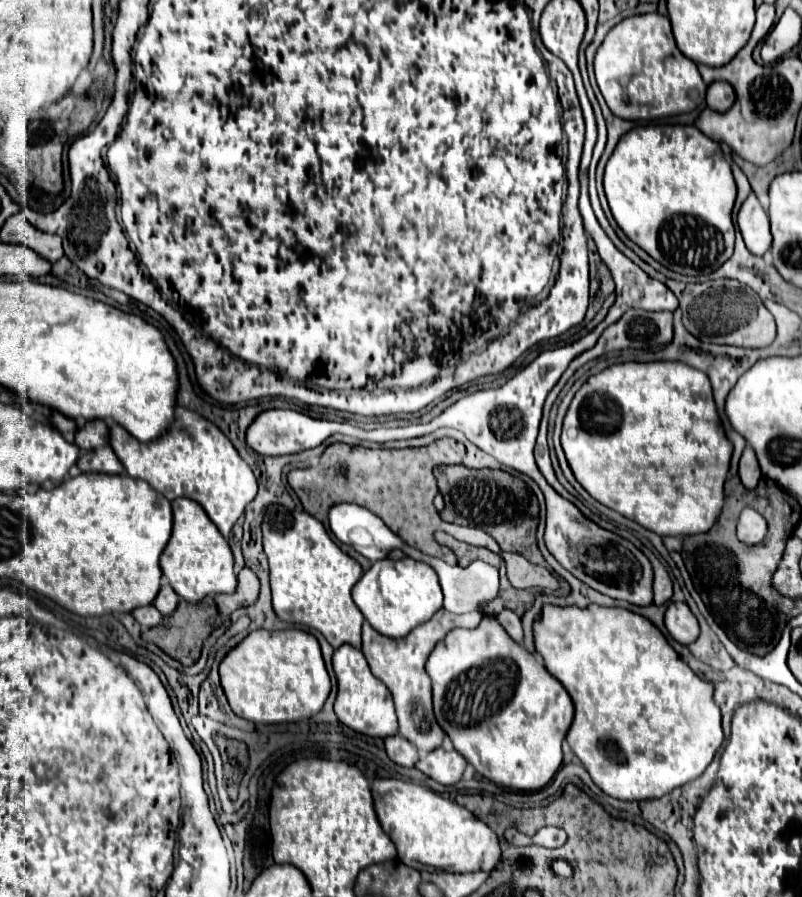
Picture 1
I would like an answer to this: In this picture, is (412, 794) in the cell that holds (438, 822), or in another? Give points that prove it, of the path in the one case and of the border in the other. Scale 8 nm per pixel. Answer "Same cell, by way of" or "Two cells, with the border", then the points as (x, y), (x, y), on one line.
Same cell, by way of (426, 807)

